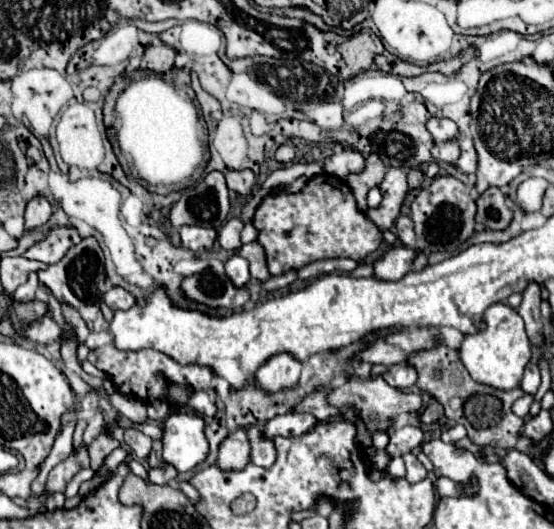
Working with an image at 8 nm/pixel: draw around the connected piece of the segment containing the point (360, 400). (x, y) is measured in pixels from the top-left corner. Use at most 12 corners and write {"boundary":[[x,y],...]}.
{"boundary":[[383,377],[347,381],[329,393],[335,407],[355,407],[373,435],[391,431],[401,413],[419,413],[421,395]]}

